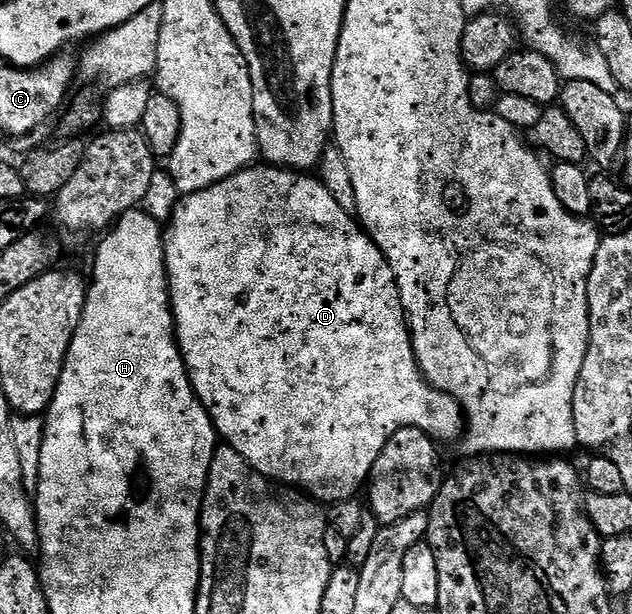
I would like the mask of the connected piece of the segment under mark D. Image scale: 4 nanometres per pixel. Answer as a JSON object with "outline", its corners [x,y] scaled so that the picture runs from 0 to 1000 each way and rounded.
{"outline":[[[397,272],[394,275],[383,275],[373,285],[354,292],[335,305],[323,305],[309,314],[296,314],[286,322],[288,329],[275,340],[275,355],[269,360],[269,373],[266,366],[266,371],[261,375],[259,391],[263,394],[263,451],[269,458],[269,500],[275,505],[275,541],[282,550],[282,570],[288,575],[288,583],[294,593],[294,603],[301,612],[304,630],[310,637],[316,656],[329,669],[329,676],[339,691],[339,700],[343,702],[347,713],[350,713],[356,723],[366,725],[373,735],[380,735],[380,741],[386,741],[386,748],[402,765],[411,774],[426,777],[427,782],[435,787],[464,793],[495,809],[497,814],[505,819],[552,816],[565,811],[568,808],[566,795],[570,795],[571,790],[574,795],[574,792],[584,785],[585,769],[595,754],[595,748],[601,741],[601,735],[608,735],[614,715],[620,715],[620,708],[630,699],[658,697],[665,702],[671,702],[695,720],[723,720],[734,704],[731,658],[715,643],[698,640],[695,634],[685,634],[685,630],[674,622],[674,614],[665,604],[661,586],[655,577],[652,552],[649,550],[649,531],[642,528],[642,508],[636,498],[633,474],[630,472],[630,463],[623,453],[620,435],[614,428],[614,422],[604,414],[604,406],[595,402],[592,391],[582,384],[579,375],[573,371],[571,365],[562,358],[557,349],[551,344],[544,344],[544,337],[528,322],[522,306],[502,287],[492,285],[484,279],[467,279],[462,275],[448,275],[445,272],[415,272],[421,275],[408,274],[410,272]]]}

